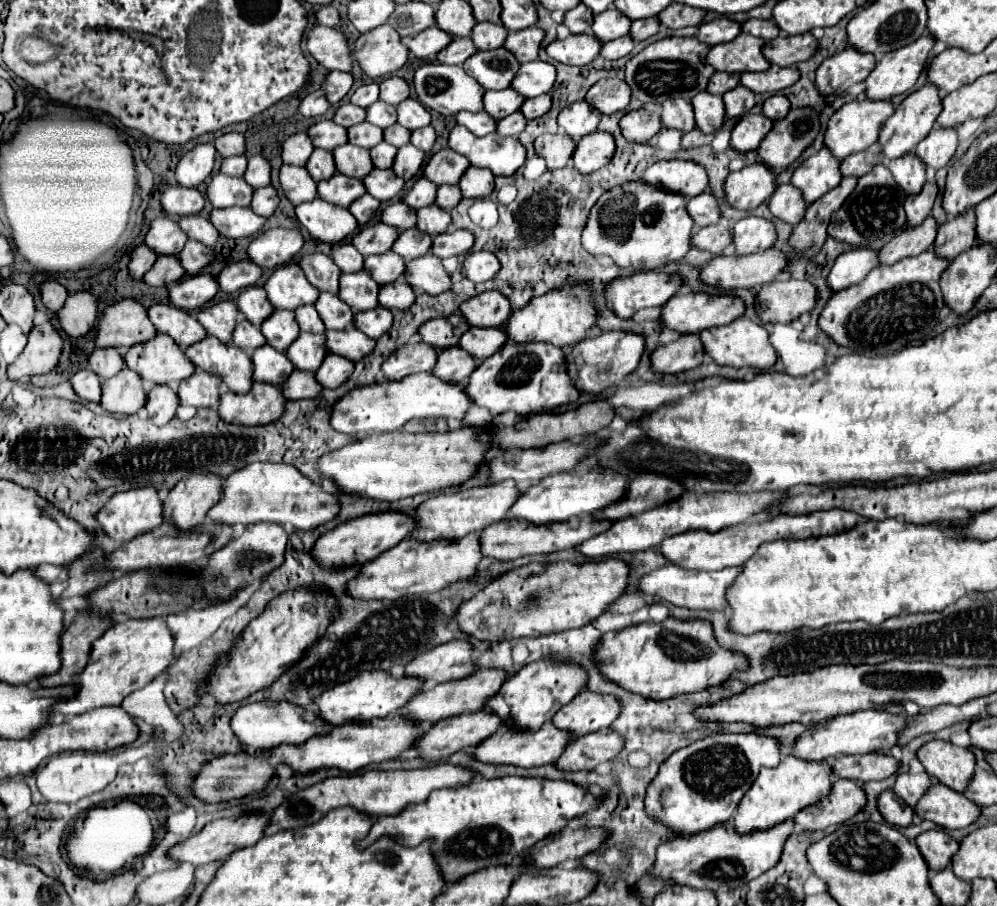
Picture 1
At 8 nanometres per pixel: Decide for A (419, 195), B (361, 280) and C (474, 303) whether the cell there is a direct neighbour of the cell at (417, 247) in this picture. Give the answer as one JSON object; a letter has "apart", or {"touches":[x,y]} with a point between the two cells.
{"A":"apart","B":"apart","C":"apart"}

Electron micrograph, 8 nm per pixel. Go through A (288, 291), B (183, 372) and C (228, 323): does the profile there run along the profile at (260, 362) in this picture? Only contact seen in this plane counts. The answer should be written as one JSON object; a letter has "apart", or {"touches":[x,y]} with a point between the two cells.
{"A":"apart","B":"apart","C":"apart"}

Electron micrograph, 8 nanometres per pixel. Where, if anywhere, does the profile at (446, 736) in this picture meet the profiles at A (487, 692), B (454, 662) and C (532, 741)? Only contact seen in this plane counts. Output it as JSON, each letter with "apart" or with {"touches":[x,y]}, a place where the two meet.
{"A":{"touches":[455,715]},"B":"apart","C":{"touches":[487,737]}}

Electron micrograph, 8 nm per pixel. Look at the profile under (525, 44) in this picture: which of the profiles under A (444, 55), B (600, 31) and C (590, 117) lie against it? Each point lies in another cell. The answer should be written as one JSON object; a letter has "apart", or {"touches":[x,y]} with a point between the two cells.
{"A":"apart","B":"apart","C":"apart"}

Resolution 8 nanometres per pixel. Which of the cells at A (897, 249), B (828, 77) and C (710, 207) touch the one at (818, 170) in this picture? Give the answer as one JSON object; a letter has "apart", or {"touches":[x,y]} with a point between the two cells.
{"A":"apart","B":"apart","C":"apart"}

